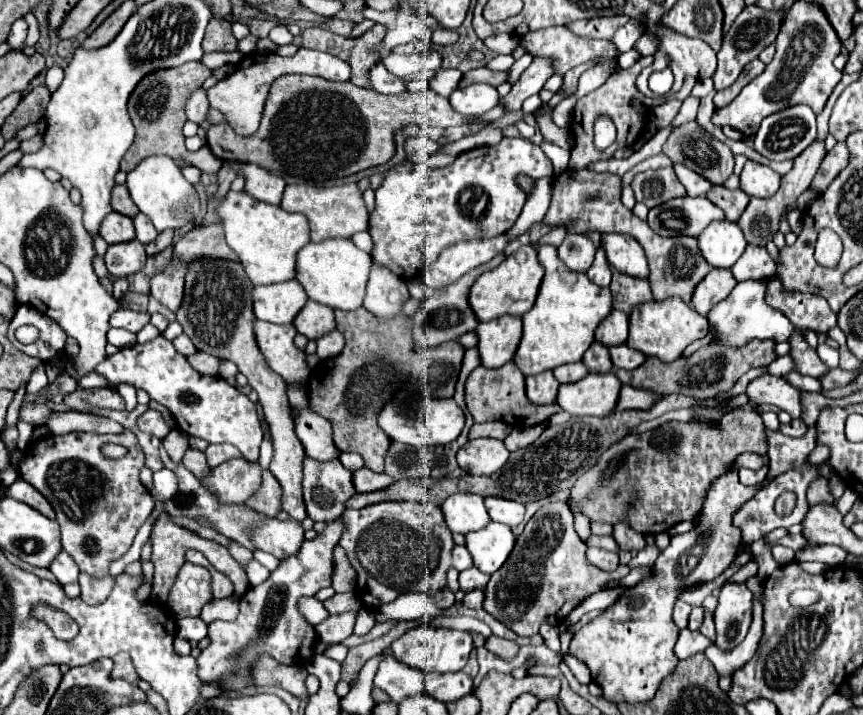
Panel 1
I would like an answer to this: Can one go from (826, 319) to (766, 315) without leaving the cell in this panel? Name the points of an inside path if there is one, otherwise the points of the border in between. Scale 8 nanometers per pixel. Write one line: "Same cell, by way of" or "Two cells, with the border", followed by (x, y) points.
Two cells, with the border (769, 279), (766, 302), (770, 303), (770, 306), (777, 308), (782, 314), (785, 314), (786, 318), (791, 320), (798, 330), (814, 330), (817, 334)

